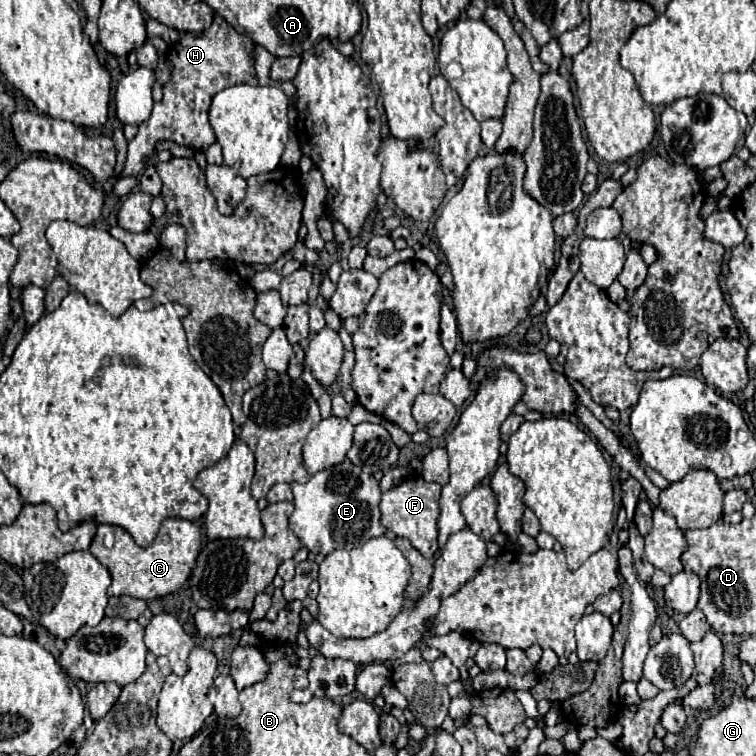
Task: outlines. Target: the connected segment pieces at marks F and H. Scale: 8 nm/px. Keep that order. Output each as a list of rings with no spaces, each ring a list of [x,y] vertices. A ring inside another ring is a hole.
[[[409,476],[399,486],[383,492],[381,496],[381,524],[397,536],[407,538],[413,548],[417,548],[425,558],[433,558],[437,552],[437,504],[441,496],[441,486],[435,482],[425,482],[421,476]]]
[[[217,14],[213,18],[211,26],[207,30],[203,30],[201,34],[193,34],[193,32],[183,34],[181,40],[169,52],[169,60],[171,60],[173,68],[171,68],[171,80],[163,86],[163,100],[153,106],[149,120],[145,120],[139,126],[137,136],[129,142],[127,176],[137,176],[143,170],[143,164],[157,152],[155,150],[157,144],[167,142],[167,140],[173,140],[173,142],[183,144],[183,146],[191,146],[193,150],[207,150],[215,142],[215,132],[213,132],[213,128],[209,124],[209,116],[207,116],[207,110],[209,110],[213,96],[217,92],[221,92],[223,88],[229,88],[229,86],[237,86],[237,84],[255,86],[257,84],[257,74],[255,74],[255,68],[253,68],[253,62],[251,62],[251,52],[253,52],[253,40],[245,34],[235,32]]]

